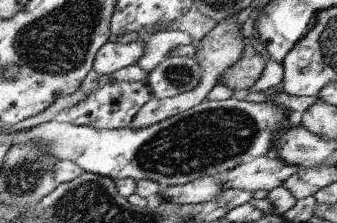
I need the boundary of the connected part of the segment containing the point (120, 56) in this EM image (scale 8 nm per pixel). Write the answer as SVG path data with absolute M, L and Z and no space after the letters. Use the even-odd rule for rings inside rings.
M141 37L125 44L107 41L95 53L92 69L97 74L111 75L119 68L129 66L129 64L135 65L137 59L141 58L141 54L143 54L145 43L146 39Z

